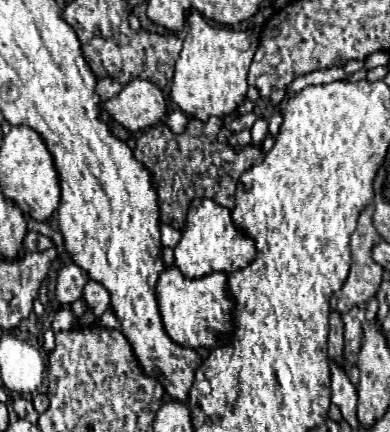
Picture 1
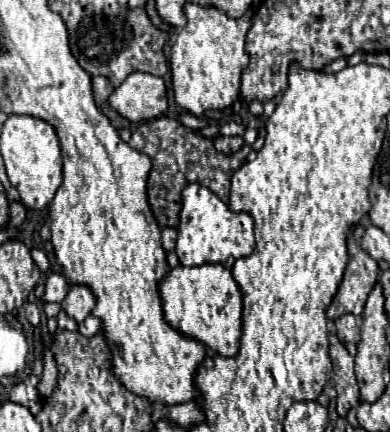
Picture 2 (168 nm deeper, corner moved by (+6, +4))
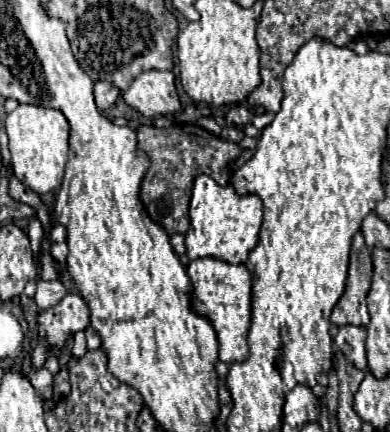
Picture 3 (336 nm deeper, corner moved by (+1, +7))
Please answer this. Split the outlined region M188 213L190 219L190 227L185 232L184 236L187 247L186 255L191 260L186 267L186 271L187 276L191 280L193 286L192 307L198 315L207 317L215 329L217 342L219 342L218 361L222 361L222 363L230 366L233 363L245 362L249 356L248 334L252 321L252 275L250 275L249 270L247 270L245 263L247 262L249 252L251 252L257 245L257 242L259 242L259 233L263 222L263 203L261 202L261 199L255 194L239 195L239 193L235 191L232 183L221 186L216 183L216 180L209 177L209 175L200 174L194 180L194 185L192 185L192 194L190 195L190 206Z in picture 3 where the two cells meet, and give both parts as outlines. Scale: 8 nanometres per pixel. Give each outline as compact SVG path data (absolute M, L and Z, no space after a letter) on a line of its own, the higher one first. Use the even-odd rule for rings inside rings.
M200 174L192 185L190 227L185 232L186 255L190 260L214 257L227 264L245 264L257 242L263 222L263 203L255 194L239 195L232 183L221 186L209 175Z
M202 257L191 260L186 267L187 276L193 286L192 307L198 315L207 317L215 329L218 347L218 361L226 365L245 362L249 356L248 334L252 321L252 275L245 264L231 265L215 259L214 257Z

